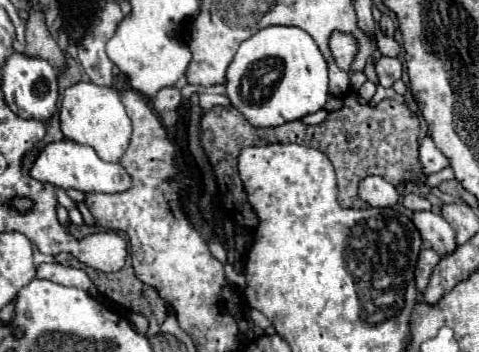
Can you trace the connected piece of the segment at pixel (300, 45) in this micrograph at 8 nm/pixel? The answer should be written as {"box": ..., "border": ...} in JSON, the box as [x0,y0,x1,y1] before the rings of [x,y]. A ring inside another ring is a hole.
{"box":[226,26,328,128],"border":[[[268,26],[244,40],[226,72],[226,94],[230,104],[256,128],[274,128],[324,108],[328,92],[328,66],[310,34],[294,26]]]}

